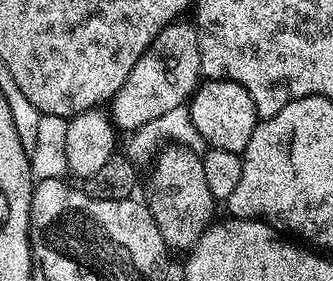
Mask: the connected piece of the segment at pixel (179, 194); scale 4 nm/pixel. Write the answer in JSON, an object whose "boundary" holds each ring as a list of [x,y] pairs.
{"boundary":[[[177,142],[161,147],[155,157],[156,165],[148,176],[148,189],[145,190],[143,199],[158,226],[158,234],[162,234],[165,249],[192,249],[209,224],[213,223],[215,216],[212,215],[218,208],[218,202],[206,187],[206,174],[202,171],[200,158],[199,151]]]}

